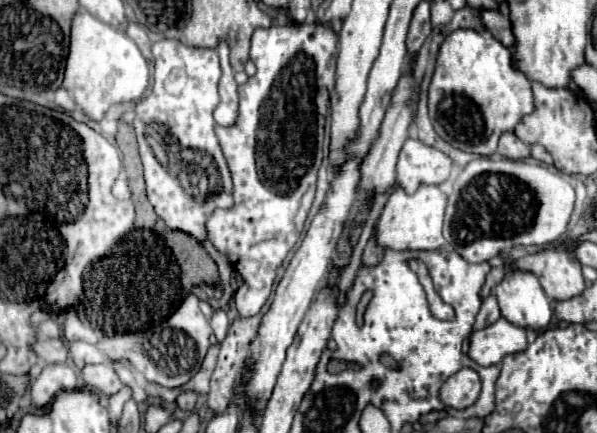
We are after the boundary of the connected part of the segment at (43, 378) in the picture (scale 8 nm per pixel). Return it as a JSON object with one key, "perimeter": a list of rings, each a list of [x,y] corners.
{"perimeter":[[[51,364],[45,366],[37,380],[31,384],[31,400],[33,406],[45,408],[61,394],[63,390],[77,388],[77,372],[69,364]]]}

